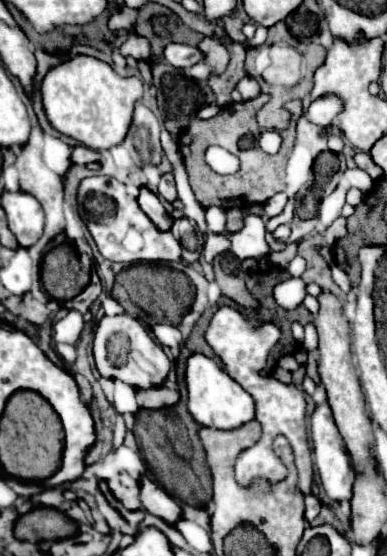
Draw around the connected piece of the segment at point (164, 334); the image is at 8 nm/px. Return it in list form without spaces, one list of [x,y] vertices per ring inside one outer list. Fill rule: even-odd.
[[[155,323],[155,325],[151,325],[151,329],[153,329],[153,333],[155,333],[155,337],[157,337],[157,341],[161,345],[167,345],[167,347],[175,349],[175,347],[179,347],[183,343],[183,337],[181,337],[179,329],[173,327],[173,325]]]

